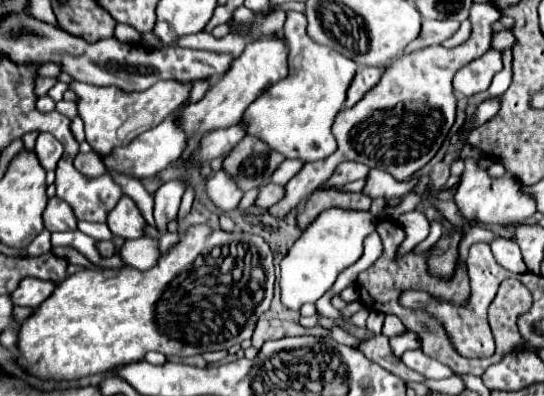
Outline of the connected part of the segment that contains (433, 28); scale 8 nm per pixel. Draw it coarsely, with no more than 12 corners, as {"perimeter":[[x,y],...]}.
{"perimeter":[[423,19],[421,35],[405,49],[439,45],[457,33],[459,21]]}

